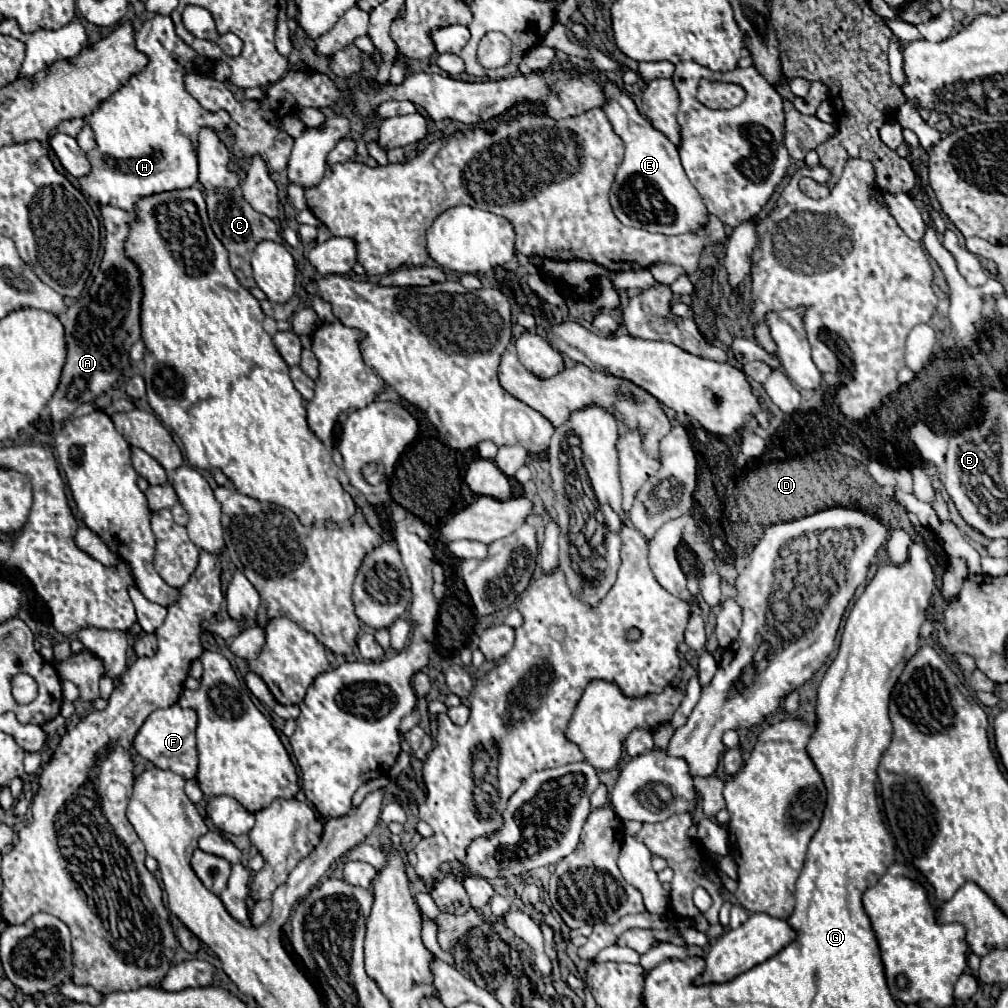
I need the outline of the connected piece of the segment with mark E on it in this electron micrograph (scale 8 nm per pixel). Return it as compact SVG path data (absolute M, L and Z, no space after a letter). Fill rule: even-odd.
M613 81L603 85L605 111L613 131L625 143L625 159L617 169L609 199L615 217L627 225L645 229L651 233L689 233L697 231L707 221L707 207L703 205L697 189L687 179L679 161L677 147L665 137L665 133L651 127L651 123L637 111L635 101L623 93Z

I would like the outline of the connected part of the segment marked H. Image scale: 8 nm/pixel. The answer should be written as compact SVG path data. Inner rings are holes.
M155 15L155 17L147 19L147 21L143 23L143 27L141 27L141 29L137 31L137 35L135 35L135 45L137 45L137 49L139 49L141 53L145 53L145 55L149 57L149 63L147 63L147 67L145 67L139 75L133 75L133 77L131 77L131 79L129 79L119 91L115 91L107 101L103 101L101 107L99 107L93 115L85 117L87 123L91 125L91 129L93 129L93 133L95 133L97 149L93 149L93 151L87 153L91 165L93 165L93 171L91 171L87 177L81 177L81 179L79 179L79 183L83 185L83 189L85 189L95 201L105 203L105 205L119 207L119 209L123 209L123 211L133 211L137 199L141 199L141 197L149 197L149 195L153 195L153 193L163 193L163 191L175 191L175 189L187 189L187 187L193 187L193 185L197 183L196 148L199 129L201 129L201 127L211 127L211 129L221 131L221 129L227 127L227 123L229 123L229 119L231 119L227 113L209 113L209 111L205 111L205 109L203 109L203 107L201 107L201 105L189 95L187 89L185 89L185 85L183 85L183 77L185 77L185 73L193 71L193 65L203 63L205 57L199 57L197 53L193 53L193 49L189 49L189 45L185 45L185 43L175 35L175 27L173 27L173 23L171 23L171 17L167 17L167 15Z

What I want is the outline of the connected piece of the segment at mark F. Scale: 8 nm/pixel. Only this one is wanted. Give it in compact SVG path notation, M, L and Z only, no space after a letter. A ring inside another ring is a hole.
M171 705L167 709L153 711L143 727L139 729L133 747L137 753L145 759L149 759L159 769L169 769L183 779L195 779L197 773L197 741L195 741L195 729L197 729L197 713L193 709L181 709L181 705Z

